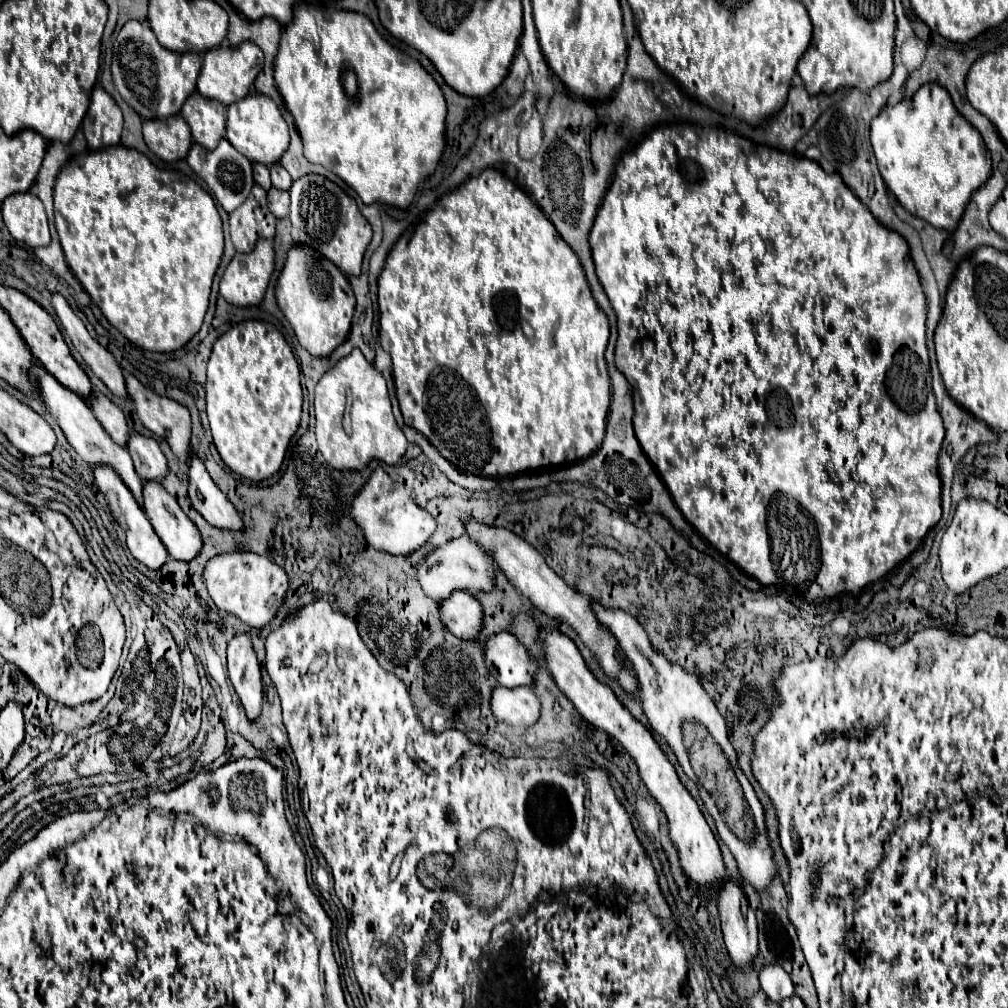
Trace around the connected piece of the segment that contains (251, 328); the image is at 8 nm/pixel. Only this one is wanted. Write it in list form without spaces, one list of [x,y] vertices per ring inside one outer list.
[[[243,321],[221,335],[207,363],[207,417],[213,433],[213,443],[223,463],[237,475],[251,481],[263,481],[279,471],[291,437],[301,421],[301,383],[299,365],[283,335],[265,321]]]

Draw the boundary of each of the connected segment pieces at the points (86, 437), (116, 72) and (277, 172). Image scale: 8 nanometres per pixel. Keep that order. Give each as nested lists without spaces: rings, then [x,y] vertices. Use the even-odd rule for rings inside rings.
[[[35,365],[31,369],[31,373],[41,383],[41,401],[43,401],[43,405],[47,407],[49,413],[55,415],[55,419],[59,421],[59,427],[63,429],[63,433],[69,439],[71,447],[83,457],[83,461],[89,463],[89,467],[97,467],[97,465],[111,467],[121,477],[121,481],[125,483],[125,487],[131,491],[131,495],[135,497],[137,505],[143,509],[143,481],[135,475],[135,469],[133,469],[133,461],[131,461],[129,451],[125,447],[119,447],[109,437],[109,433],[105,433],[105,429],[101,427],[101,423],[95,419],[91,407],[81,397],[73,395],[73,391],[69,391],[67,387],[61,387],[61,383],[57,383],[57,379],[51,379],[51,375],[41,365]]]
[[[129,21],[117,35],[111,73],[121,97],[143,119],[167,119],[169,115],[177,115],[185,99],[195,91],[201,63],[203,59],[199,53],[169,51],[157,41],[147,23]]]
[[[275,163],[273,167],[269,167],[269,171],[271,171],[271,183],[273,183],[275,189],[281,189],[281,191],[289,191],[289,189],[291,189],[293,179],[291,179],[291,175],[287,173],[285,167],[281,167],[279,163]]]

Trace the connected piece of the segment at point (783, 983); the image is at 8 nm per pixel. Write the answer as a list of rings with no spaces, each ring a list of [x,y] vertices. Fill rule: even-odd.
[[[779,963],[763,965],[759,969],[759,983],[761,983],[761,989],[765,991],[765,995],[773,1001],[781,1001],[781,999],[793,995],[793,983]]]

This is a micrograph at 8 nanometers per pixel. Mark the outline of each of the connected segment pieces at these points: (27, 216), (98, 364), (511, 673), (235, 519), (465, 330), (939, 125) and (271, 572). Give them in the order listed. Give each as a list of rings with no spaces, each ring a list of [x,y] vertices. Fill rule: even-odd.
[[[15,193],[1,203],[3,221],[15,241],[25,243],[27,247],[49,245],[49,225],[45,207],[33,193]]]
[[[51,295],[51,303],[53,303],[53,307],[61,319],[61,325],[65,329],[65,333],[69,335],[73,347],[85,359],[85,363],[91,367],[91,371],[111,389],[113,395],[129,397],[123,369],[115,361],[115,357],[87,333],[83,321],[73,313],[69,303],[61,295]]]
[[[501,631],[487,641],[487,645],[485,645],[485,665],[489,667],[489,671],[493,671],[497,675],[497,681],[503,687],[529,685],[537,677],[535,659],[531,657],[531,653],[525,649],[525,645],[511,631]]]
[[[191,455],[189,459],[189,497],[191,505],[213,527],[229,531],[243,529],[241,515],[237,513],[233,503],[225,497],[225,493],[221,493],[221,489],[213,483],[197,455]]]
[[[485,169],[479,177],[473,177],[469,181],[465,181],[461,187],[457,187],[455,191],[451,191],[447,197],[441,197],[425,214],[425,221],[419,223],[413,233],[403,235],[391,249],[389,259],[385,263],[385,269],[381,273],[379,279],[379,295],[377,295],[377,303],[379,303],[379,343],[381,347],[391,355],[391,363],[393,363],[393,379],[395,379],[395,387],[397,387],[397,399],[399,399],[399,407],[403,413],[403,421],[417,429],[419,433],[423,433],[429,443],[451,463],[455,465],[459,471],[469,473],[469,475],[477,475],[477,477],[511,477],[511,475],[521,475],[529,469],[539,469],[539,467],[549,467],[549,465],[563,465],[563,463],[575,463],[581,459],[587,459],[589,455],[593,455],[605,437],[605,419],[609,413],[609,405],[611,405],[611,379],[607,373],[607,363],[605,363],[605,349],[609,343],[609,323],[607,323],[607,315],[597,307],[589,283],[585,279],[583,267],[579,263],[579,257],[573,253],[573,249],[561,239],[561,235],[557,235],[557,229],[553,227],[553,223],[549,223],[549,219],[545,217],[545,213],[523,193],[519,191],[505,175],[501,175],[497,169]],[[521,321],[531,323],[531,327],[535,329],[535,337],[527,339],[521,331]]]
[[[933,83],[919,87],[913,97],[897,105],[887,105],[871,121],[871,145],[879,173],[897,201],[911,215],[949,233],[957,229],[971,195],[981,189],[993,173],[981,135],[977,135],[977,131],[969,127],[969,121],[949,103],[945,87]]]
[[[245,551],[213,557],[203,571],[203,581],[215,605],[239,617],[249,627],[263,627],[271,623],[289,589],[287,573],[279,565],[275,565],[269,557],[257,553],[245,553]]]

